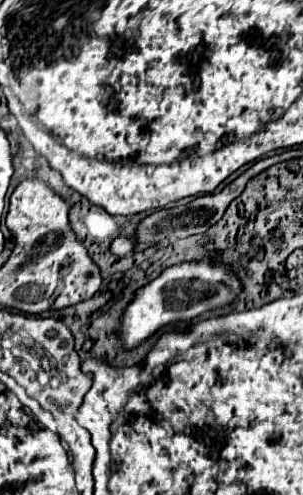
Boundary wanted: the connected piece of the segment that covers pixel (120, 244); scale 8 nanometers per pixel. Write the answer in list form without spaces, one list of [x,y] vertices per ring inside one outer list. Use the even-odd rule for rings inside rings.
[[[120,235],[120,237],[114,239],[110,251],[112,251],[114,255],[118,255],[118,257],[124,257],[124,255],[128,255],[128,253],[134,251],[134,245],[136,245],[134,239],[130,239],[130,237],[122,237],[122,235]]]

